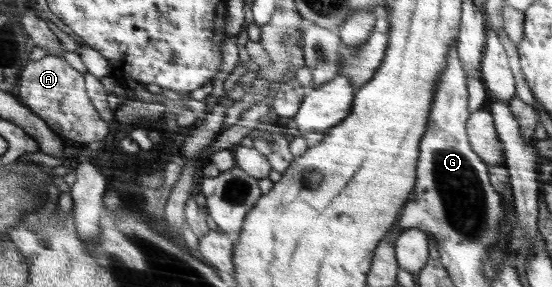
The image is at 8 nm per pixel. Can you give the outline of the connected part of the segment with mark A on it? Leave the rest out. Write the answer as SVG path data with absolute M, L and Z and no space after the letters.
M45 53L35 55L32 62L23 70L16 96L24 106L44 119L49 126L57 123L62 129L61 135L79 144L101 141L109 131L109 127L99 117L99 113L95 111L85 93L83 75L78 69L71 67L62 56Z

